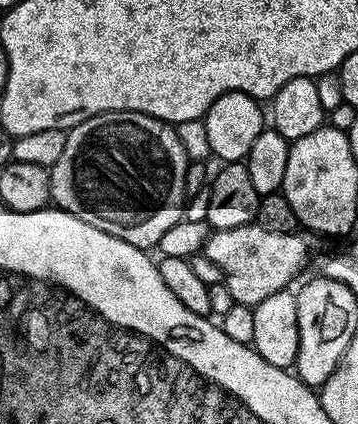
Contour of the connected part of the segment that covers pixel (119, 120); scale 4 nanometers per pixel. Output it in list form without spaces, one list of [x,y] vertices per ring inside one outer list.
[[[107,111],[82,121],[77,127],[73,127],[68,131],[66,150],[62,152],[62,157],[58,157],[58,161],[50,169],[50,178],[52,180],[51,202],[59,210],[68,211],[74,217],[86,221],[86,225],[94,225],[94,229],[102,229],[102,233],[110,233],[114,237],[118,237],[122,241],[141,249],[152,249],[162,241],[162,233],[168,232],[182,218],[182,212],[186,204],[184,182],[186,181],[186,169],[189,162],[188,154],[182,149],[182,141],[178,141],[175,130],[169,124],[149,115],[134,113],[133,111]]]

